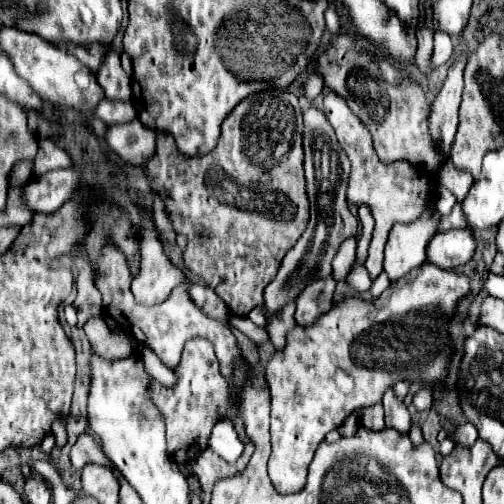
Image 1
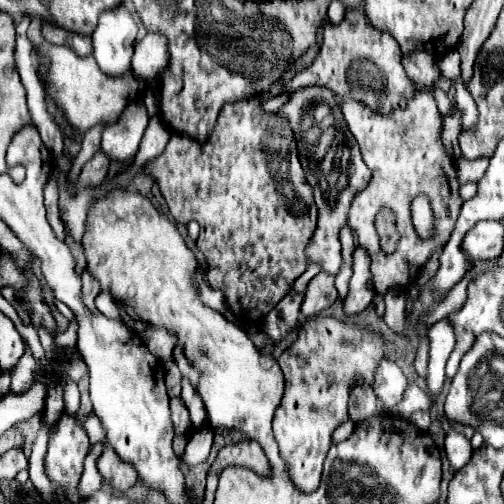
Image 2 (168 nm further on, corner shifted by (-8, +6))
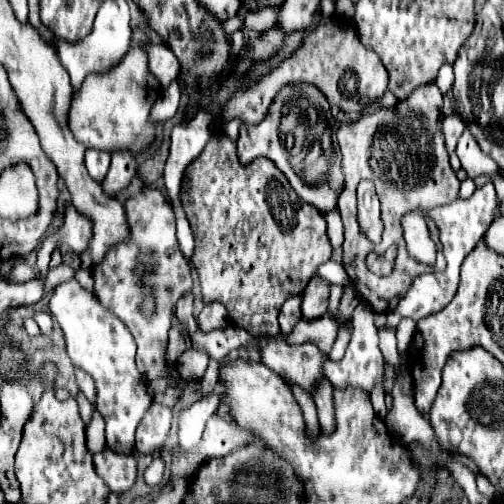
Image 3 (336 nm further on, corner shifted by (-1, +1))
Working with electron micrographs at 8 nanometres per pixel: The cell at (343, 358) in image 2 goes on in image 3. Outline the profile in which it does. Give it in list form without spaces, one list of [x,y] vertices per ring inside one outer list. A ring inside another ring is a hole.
[[[281,339],[259,341],[261,361],[289,385],[297,385],[313,395],[319,381],[325,379],[323,363],[329,359],[315,343],[289,345]]]

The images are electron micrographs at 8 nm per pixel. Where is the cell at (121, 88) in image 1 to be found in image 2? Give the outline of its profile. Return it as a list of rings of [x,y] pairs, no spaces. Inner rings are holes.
[[[124,4],[100,14],[98,26],[92,32],[94,58],[100,70],[118,70],[118,76],[130,70],[136,32],[138,26]]]

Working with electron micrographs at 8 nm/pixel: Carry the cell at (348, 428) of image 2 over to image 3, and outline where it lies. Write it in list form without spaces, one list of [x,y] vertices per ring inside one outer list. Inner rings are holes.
[[[297,385],[291,386],[291,390],[303,412],[306,422],[306,433],[321,433],[317,416],[317,408],[311,395],[300,387],[297,387]]]

